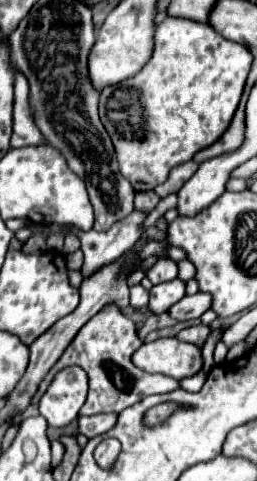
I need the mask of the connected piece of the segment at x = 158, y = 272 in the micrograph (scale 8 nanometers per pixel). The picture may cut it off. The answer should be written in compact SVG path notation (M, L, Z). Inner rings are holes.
M157 260L157 264L147 272L147 278L153 284L161 284L161 282L169 282L177 278L177 264L173 260Z

